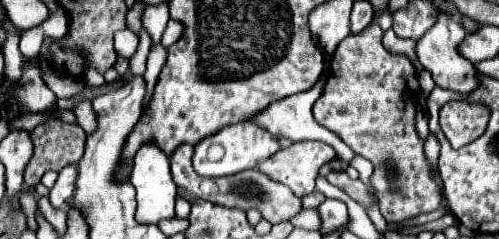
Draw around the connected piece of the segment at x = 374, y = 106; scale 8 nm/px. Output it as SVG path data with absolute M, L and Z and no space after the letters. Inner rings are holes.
M368 26L338 44L330 62L330 78L312 112L318 124L336 132L356 154L374 164L372 184L378 192L382 216L386 222L404 222L440 208L442 188L414 128L416 94L420 92L416 68L406 56L390 54L382 46L382 34L378 26ZM382 162L392 162L398 168L394 184L384 176Z

